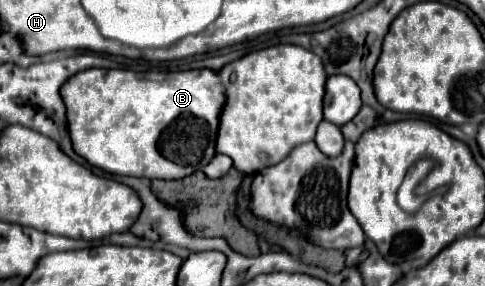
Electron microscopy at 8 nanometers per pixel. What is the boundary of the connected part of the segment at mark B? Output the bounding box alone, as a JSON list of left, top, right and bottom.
[61,68,225,180]

